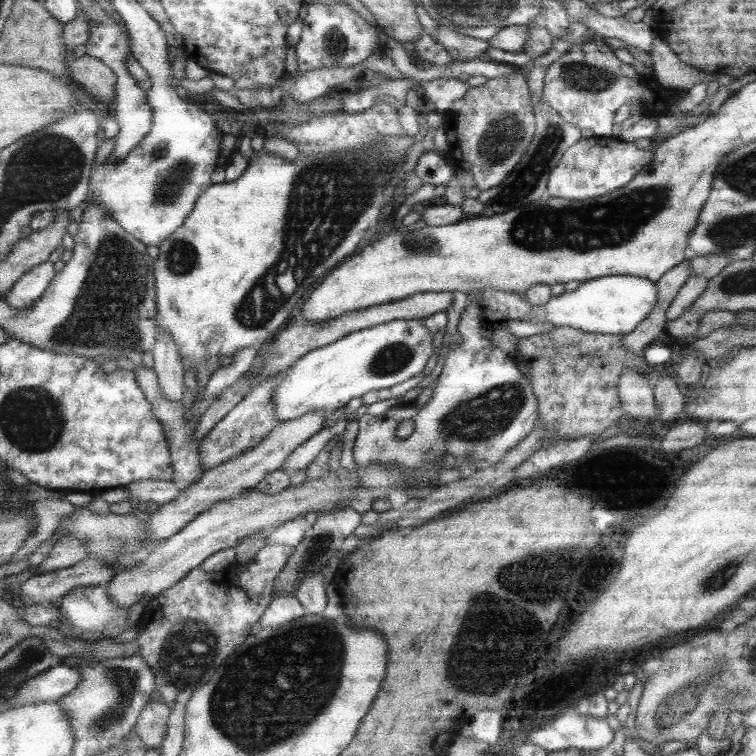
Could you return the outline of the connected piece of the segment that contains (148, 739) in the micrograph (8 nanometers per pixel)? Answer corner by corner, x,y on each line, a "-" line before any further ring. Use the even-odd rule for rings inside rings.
164,701
150,702
142,711
135,731
149,749
158,749
165,744
172,712
172,708

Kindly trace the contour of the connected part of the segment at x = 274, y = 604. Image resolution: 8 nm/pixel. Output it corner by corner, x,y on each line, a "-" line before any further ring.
279,594
269,602
259,623
262,629
275,628
287,624
293,619
301,618
303,615
305,615
304,608
296,596

